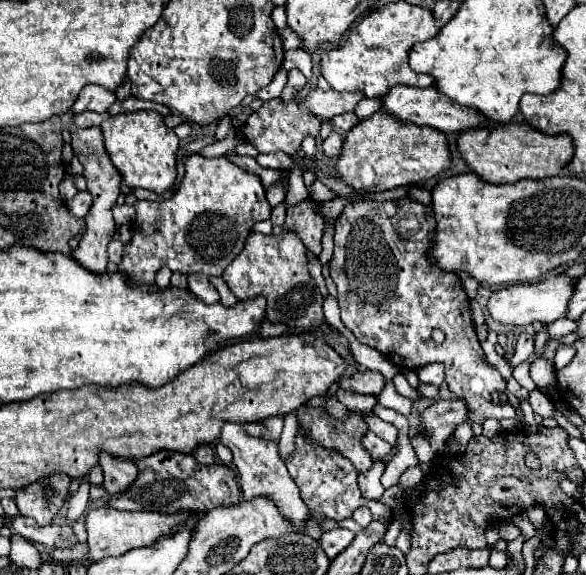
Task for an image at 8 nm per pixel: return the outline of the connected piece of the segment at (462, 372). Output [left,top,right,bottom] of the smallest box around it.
[330,200,514,422]

